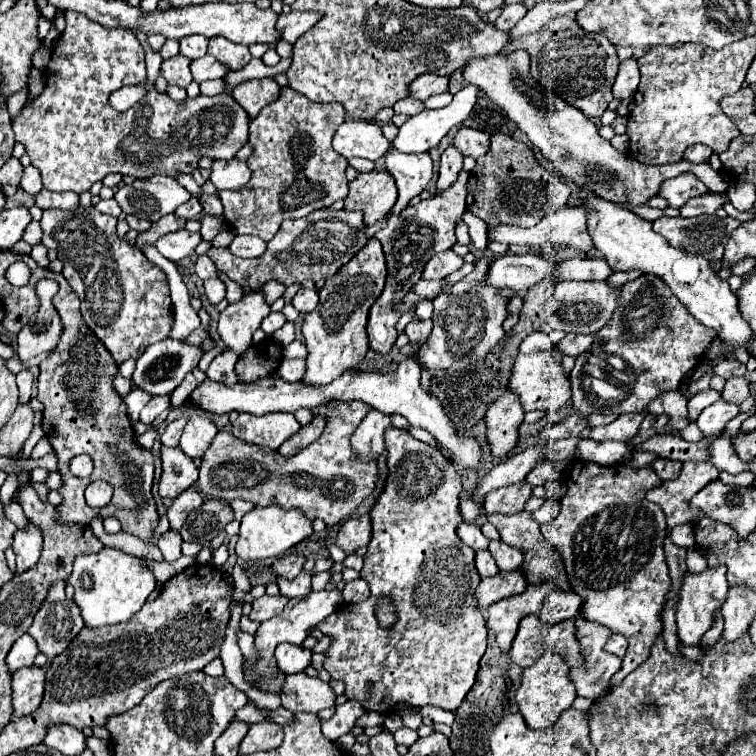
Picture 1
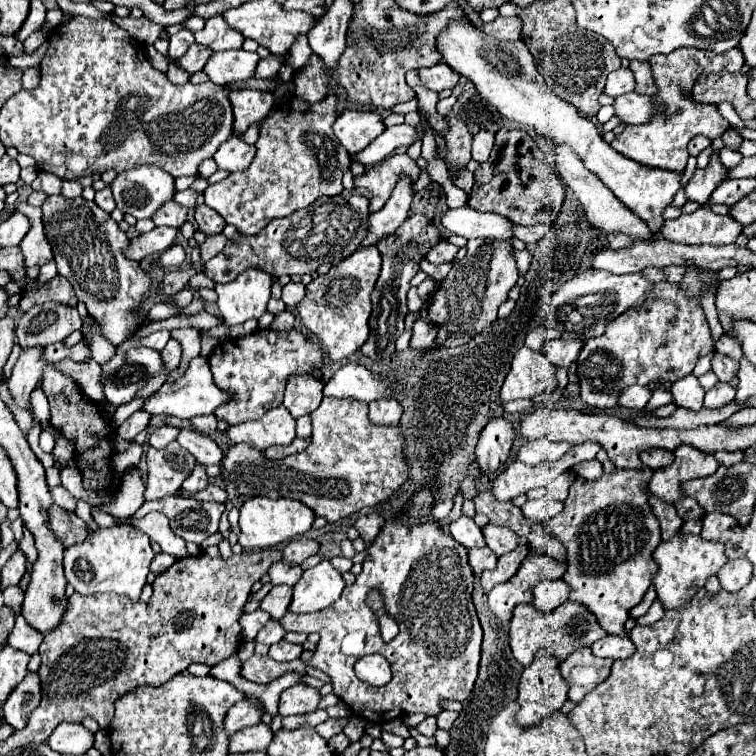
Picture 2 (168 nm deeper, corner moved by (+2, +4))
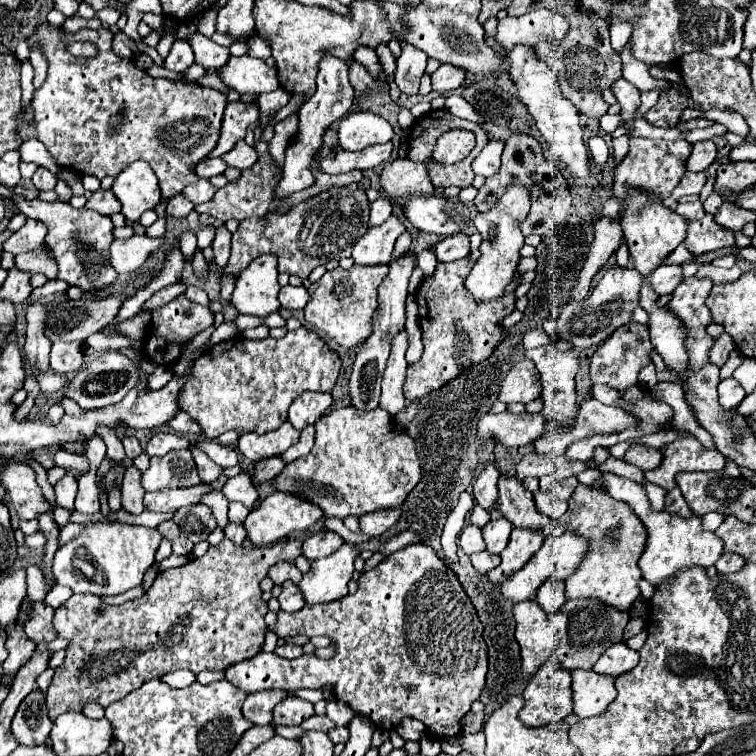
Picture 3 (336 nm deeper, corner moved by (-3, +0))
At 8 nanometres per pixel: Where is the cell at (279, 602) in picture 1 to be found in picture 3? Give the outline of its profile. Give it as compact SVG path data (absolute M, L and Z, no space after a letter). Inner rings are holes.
M291 581L283 583L281 587L283 587L283 591L281 591L281 595L279 595L279 605L281 605L281 609L287 611L287 613L295 613L295 611L303 609L305 603L303 603L303 593L299 591L299 587L297 587L295 583L291 583Z

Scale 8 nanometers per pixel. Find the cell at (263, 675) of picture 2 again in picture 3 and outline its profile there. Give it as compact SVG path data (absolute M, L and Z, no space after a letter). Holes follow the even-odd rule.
M407 545L401 551L387 555L373 571L375 575L359 577L359 589L355 595L345 595L335 603L305 605L297 613L277 611L277 623L273 627L275 635L279 638L325 635L337 647L337 655L333 659L323 661L309 654L303 654L297 659L285 659L273 652L260 652L247 661L231 665L225 671L225 679L245 693L263 689L283 689L291 693L297 689L331 687L337 699L347 703L355 713L369 717L379 729L391 731L401 723L401 719L413 717L427 727L431 737L445 739L459 735L461 717L469 713L471 703L479 699L487 675L487 645L483 641L483 625L475 613L473 603L459 585L455 573L427 545ZM405 649L425 649L425 661L407 653ZM427 667L445 667L445 683L441 673L435 673Z

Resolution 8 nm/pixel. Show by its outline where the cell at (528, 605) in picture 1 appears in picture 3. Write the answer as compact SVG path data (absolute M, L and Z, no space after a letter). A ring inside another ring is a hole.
M565 531L559 537L547 537L545 543L541 545L541 549L525 563L525 567L521 567L519 571L515 571L503 585L501 585L501 595L511 599L513 603L517 601L525 601L525 599L533 599L537 587L549 579L551 575L555 575L557 579L567 579L569 575L575 573L575 569L579 567L579 563L583 561L583 557L587 555L587 539L583 539L581 535L573 533L573 531Z

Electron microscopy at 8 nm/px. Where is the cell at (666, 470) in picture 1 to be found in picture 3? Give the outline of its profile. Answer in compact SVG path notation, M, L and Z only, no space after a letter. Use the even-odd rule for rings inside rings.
M637 443L637 445L631 445L631 447L627 449L627 453L625 453L623 459L625 459L627 463L639 467L641 471L649 471L649 469L655 469L655 467L661 463L663 455L661 455L661 451L655 449L655 447Z

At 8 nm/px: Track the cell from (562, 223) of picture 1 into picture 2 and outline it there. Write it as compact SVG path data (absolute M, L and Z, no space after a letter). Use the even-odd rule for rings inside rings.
M472 207L448 209L442 217L442 227L466 237L466 239L512 239L514 237L514 223L502 215L494 213L480 213Z

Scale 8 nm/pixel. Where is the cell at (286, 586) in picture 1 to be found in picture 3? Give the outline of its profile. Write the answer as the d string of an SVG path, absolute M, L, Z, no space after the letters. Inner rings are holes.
M279 561L279 563L275 563L275 565L269 569L269 577L271 577L271 581L273 581L275 585L281 585L281 583L287 581L287 579L291 579L293 583L299 583L303 575L301 575L299 569L295 567L295 563Z

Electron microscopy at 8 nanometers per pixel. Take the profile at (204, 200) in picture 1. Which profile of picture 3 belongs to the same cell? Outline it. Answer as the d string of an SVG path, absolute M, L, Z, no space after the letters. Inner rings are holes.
M219 227L215 231L215 239L213 239L213 253L215 253L215 265L217 267L225 267L227 259L229 259L229 247L231 247L231 233L225 227Z

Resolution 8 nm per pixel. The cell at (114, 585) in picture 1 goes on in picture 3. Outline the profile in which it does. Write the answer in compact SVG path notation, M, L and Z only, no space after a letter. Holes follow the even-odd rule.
M121 523L87 525L75 539L65 543L53 559L55 583L67 585L73 593L119 595L131 587L141 585L143 573L155 563L155 551L161 535L151 527L135 527Z

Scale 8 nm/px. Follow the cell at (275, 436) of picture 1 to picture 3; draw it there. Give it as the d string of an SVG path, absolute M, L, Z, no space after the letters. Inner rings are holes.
M285 421L279 429L269 431L265 435L245 433L243 437L239 437L239 451L249 461L255 463L255 461L285 453L297 441L299 441L299 431L289 421Z

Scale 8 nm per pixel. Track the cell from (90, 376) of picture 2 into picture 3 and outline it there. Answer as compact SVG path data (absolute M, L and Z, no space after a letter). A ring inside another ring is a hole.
M31 303L27 307L27 331L25 331L25 359L33 369L45 371L49 367L49 349L51 341L45 335L47 309L43 303Z

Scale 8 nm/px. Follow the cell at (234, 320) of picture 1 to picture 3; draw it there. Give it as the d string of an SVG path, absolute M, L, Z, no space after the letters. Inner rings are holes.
M259 255L255 257L249 267L239 273L237 287L233 291L231 303L237 307L239 313L265 317L277 311L279 299L279 283L277 283L277 259L275 255Z

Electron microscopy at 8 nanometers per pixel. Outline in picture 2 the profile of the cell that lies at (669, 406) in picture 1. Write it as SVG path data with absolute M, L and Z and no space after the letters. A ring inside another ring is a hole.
M632 385L628 387L622 397L620 397L620 405L628 407L628 409L644 409L644 405L648 403L648 399L652 397L652 391L648 387L640 387L640 385Z

